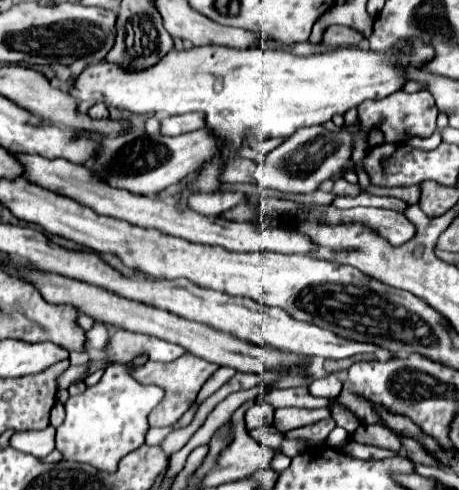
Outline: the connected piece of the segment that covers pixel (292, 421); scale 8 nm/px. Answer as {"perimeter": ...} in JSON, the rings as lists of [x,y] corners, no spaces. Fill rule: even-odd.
{"perimeter":[[[276,409],[274,427],[284,435],[292,429],[318,423],[326,417],[330,417],[328,409]]]}

